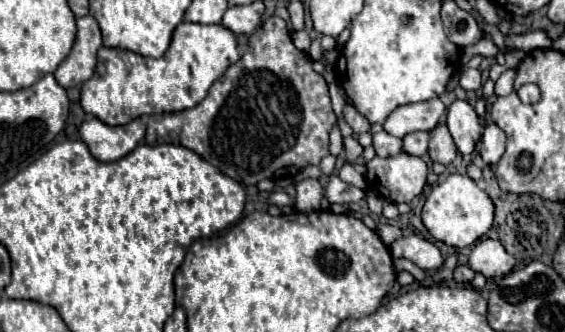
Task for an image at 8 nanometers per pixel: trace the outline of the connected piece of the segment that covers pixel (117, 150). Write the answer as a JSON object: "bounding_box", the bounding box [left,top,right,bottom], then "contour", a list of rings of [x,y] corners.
{"bounding_box":[80,116,146,162],"contour":[[[86,116],[80,126],[80,138],[86,142],[90,154],[100,162],[116,162],[132,152],[146,134],[146,126],[140,120],[132,120],[124,126],[108,126],[96,116]]]}

